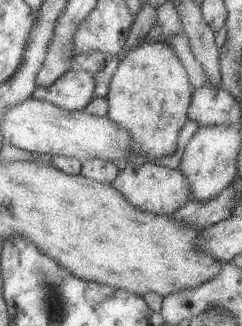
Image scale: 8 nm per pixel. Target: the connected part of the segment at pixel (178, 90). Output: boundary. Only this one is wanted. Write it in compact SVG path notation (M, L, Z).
M164 40L142 41L136 48L128 50L121 57L116 72L113 74L107 96L110 110L107 117L126 128L136 144L136 157L139 161L150 160L157 163L170 162L181 144L178 140L180 130L188 121L187 112L195 88L188 81L186 68L182 64L174 48Z

